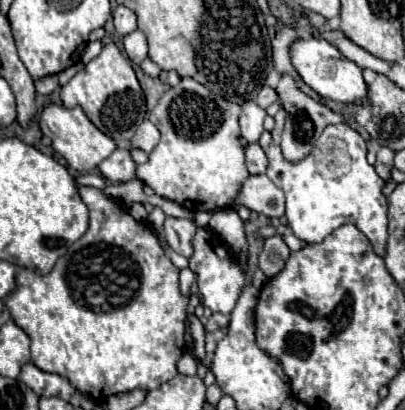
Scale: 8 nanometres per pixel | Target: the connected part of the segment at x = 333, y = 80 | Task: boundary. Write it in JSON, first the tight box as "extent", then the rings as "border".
{"extent":[290,34,366,104],"border":[[[310,34],[306,38],[294,40],[290,44],[290,60],[292,60],[292,66],[296,68],[296,72],[300,74],[300,78],[310,88],[314,88],[322,98],[334,100],[340,104],[348,104],[358,98],[366,98],[366,82],[362,78],[362,70],[352,60],[342,56],[342,52],[338,52],[338,48],[334,48],[334,44],[330,44],[324,38]]]}

